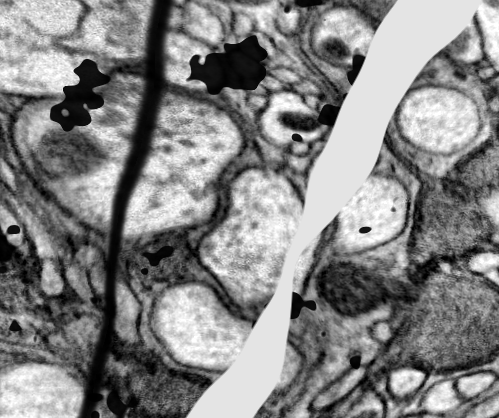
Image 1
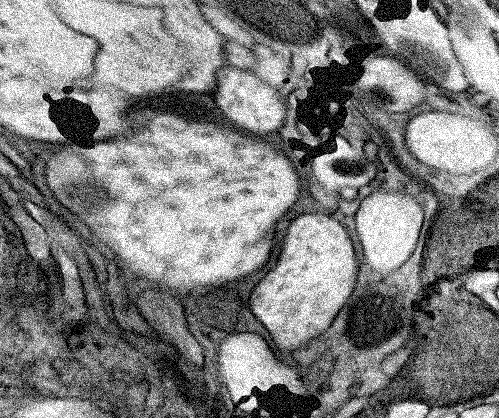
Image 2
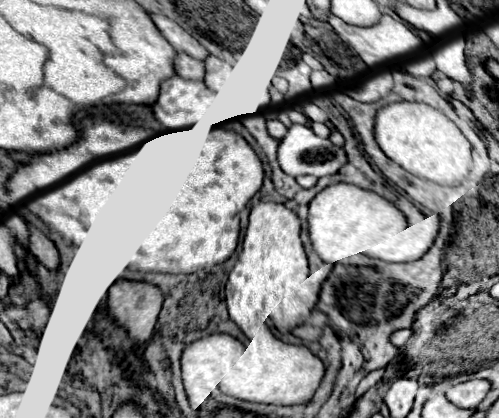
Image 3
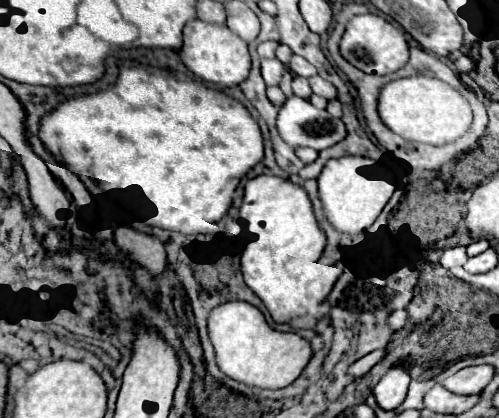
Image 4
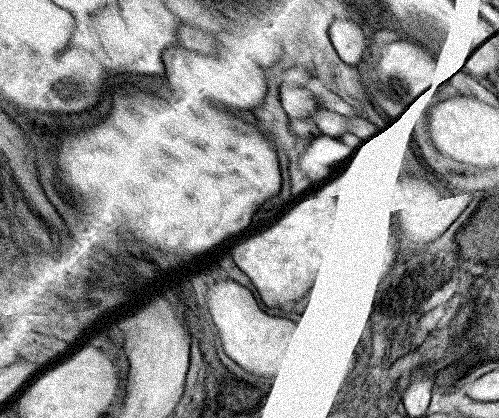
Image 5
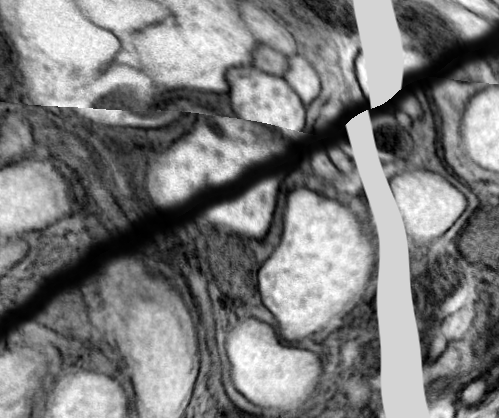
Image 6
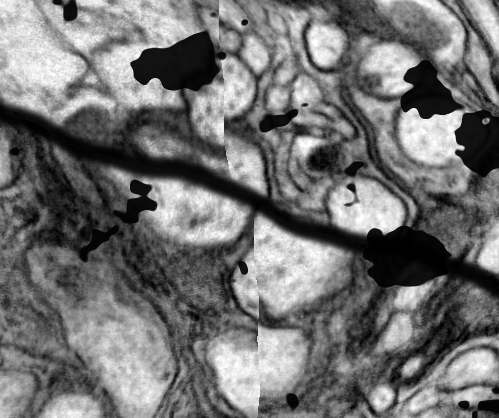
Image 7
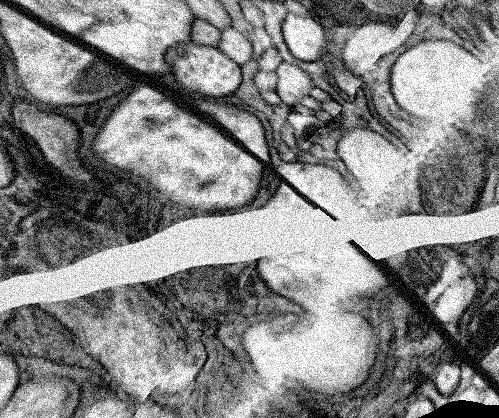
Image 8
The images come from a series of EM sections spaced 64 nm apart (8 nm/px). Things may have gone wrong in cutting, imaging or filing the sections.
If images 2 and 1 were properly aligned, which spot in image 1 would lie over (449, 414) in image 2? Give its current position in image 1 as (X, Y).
(446, 381)

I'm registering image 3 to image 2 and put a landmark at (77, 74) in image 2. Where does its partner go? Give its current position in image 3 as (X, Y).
(25, 81)

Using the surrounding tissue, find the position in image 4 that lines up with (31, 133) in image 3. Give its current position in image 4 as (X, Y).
(58, 73)

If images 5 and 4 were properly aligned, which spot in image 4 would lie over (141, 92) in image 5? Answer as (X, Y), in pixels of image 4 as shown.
(153, 63)

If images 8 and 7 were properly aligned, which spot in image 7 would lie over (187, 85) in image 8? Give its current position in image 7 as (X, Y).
(200, 130)

